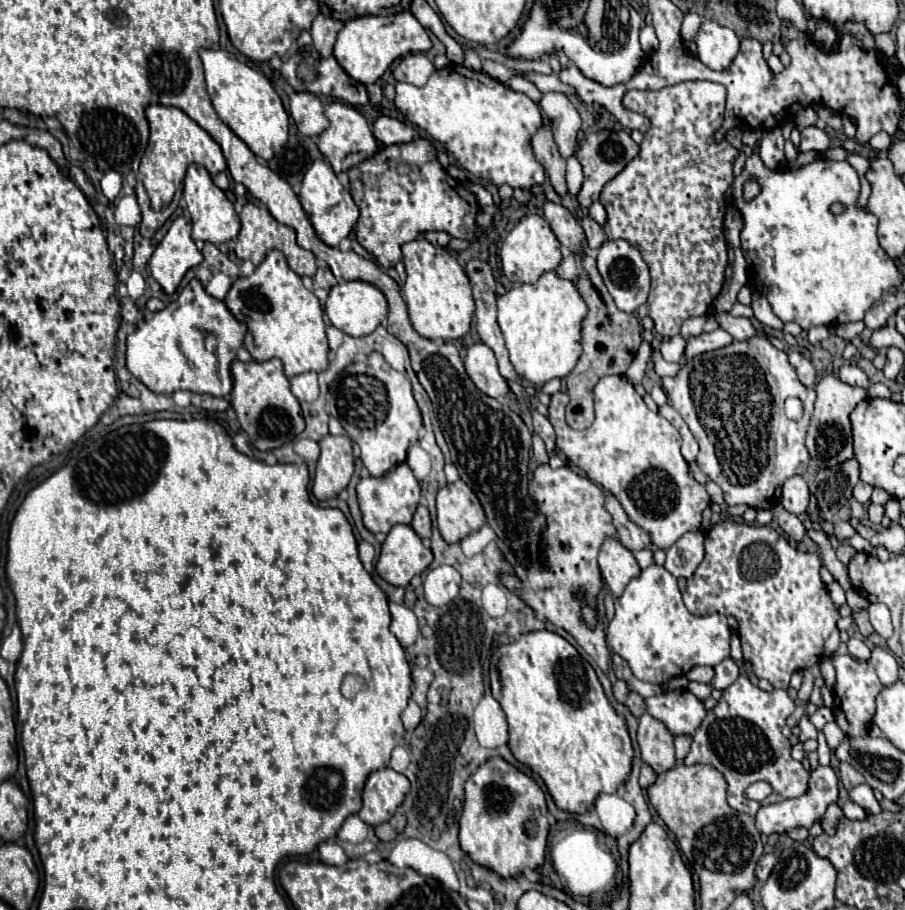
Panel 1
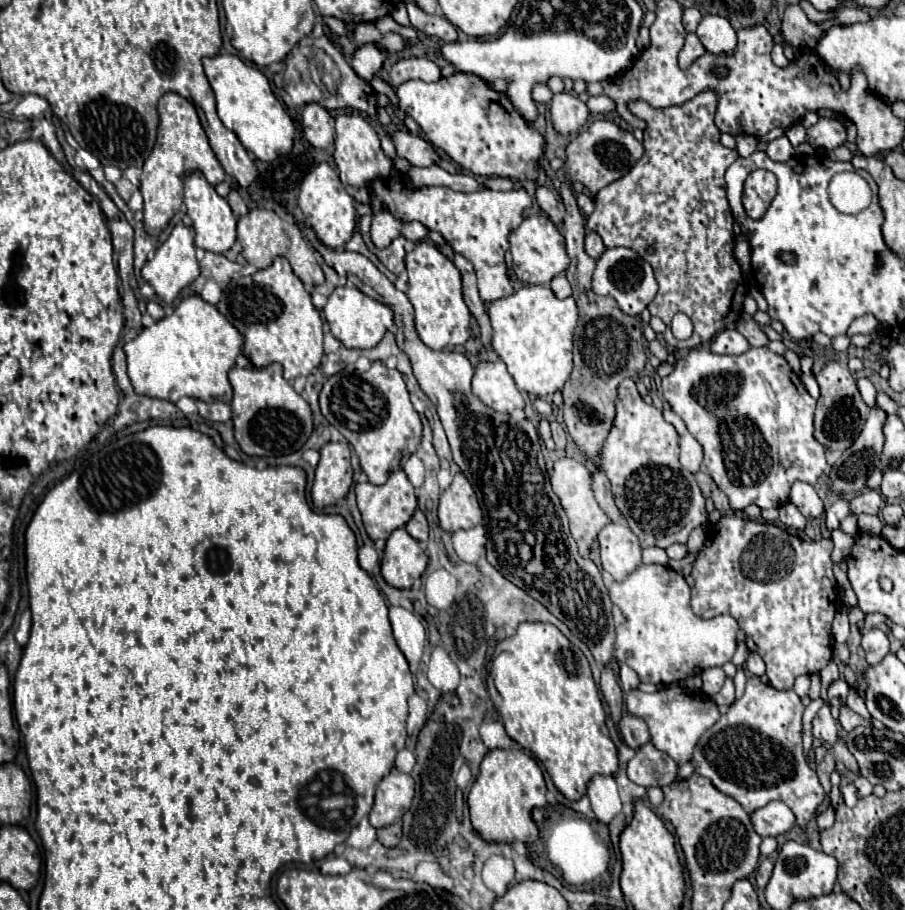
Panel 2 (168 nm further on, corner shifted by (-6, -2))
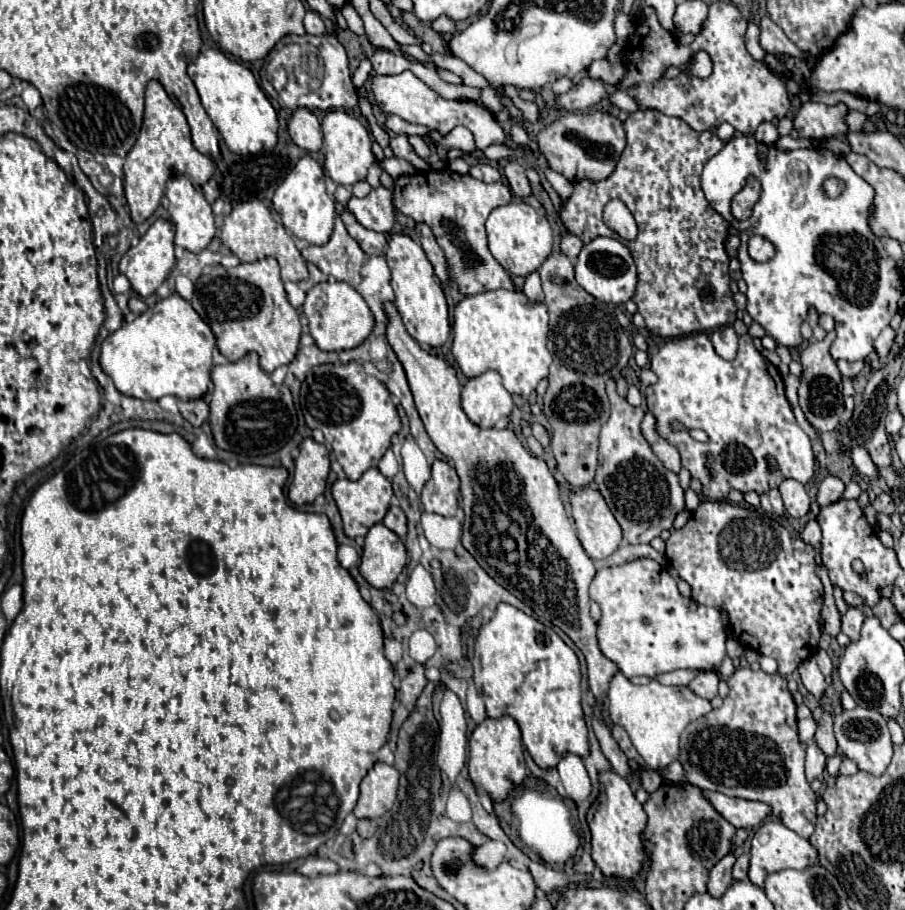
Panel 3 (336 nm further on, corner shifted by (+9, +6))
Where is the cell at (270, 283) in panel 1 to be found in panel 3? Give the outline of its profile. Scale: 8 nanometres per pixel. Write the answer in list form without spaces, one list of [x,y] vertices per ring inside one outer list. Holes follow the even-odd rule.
[[[263,258],[251,264],[241,262],[229,270],[213,266],[197,280],[191,306],[209,322],[217,336],[217,348],[229,362],[241,360],[247,352],[257,352],[261,368],[265,372],[273,372],[297,356],[301,322],[297,310],[287,300],[275,258]]]

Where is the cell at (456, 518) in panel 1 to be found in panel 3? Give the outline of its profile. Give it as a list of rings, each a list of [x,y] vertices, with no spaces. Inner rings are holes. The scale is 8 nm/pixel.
[[[435,460],[431,478],[421,492],[421,502],[423,498],[425,512],[453,516],[459,506],[459,476],[455,468],[443,460]]]

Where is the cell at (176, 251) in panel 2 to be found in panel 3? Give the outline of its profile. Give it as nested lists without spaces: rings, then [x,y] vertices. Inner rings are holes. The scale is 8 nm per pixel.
[[[157,218],[155,224],[145,232],[145,236],[139,240],[137,246],[131,246],[125,256],[119,262],[119,272],[123,276],[129,278],[131,288],[147,298],[151,294],[155,294],[155,290],[165,282],[165,278],[171,274],[173,266],[175,266],[175,244],[173,244],[175,232],[173,232],[173,224],[165,218]]]

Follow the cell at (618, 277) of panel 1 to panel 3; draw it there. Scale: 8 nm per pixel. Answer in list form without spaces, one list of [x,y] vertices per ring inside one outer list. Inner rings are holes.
[[[595,238],[583,246],[575,264],[575,280],[581,288],[585,288],[591,296],[609,304],[625,304],[637,286],[637,268],[633,256],[627,246],[617,242],[615,238]]]

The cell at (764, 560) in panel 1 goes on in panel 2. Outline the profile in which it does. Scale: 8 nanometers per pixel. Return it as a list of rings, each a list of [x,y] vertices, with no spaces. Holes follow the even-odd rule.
[[[724,514],[716,524],[710,526],[706,544],[698,552],[696,560],[692,562],[692,578],[696,580],[696,584],[692,588],[692,610],[700,618],[714,618],[718,614],[730,614],[732,618],[736,618],[740,628],[746,632],[748,650],[762,656],[762,660],[766,664],[766,676],[768,676],[770,684],[776,690],[790,690],[798,676],[818,674],[832,658],[832,620],[834,620],[834,614],[838,610],[838,604],[836,604],[836,578],[832,574],[830,552],[832,552],[832,540],[824,538],[824,540],[818,540],[818,542],[806,542],[806,540],[794,536],[794,534],[788,534],[786,528],[780,528],[776,524],[760,524],[760,522],[754,522],[750,518],[742,518],[742,516],[736,516],[736,514]]]

